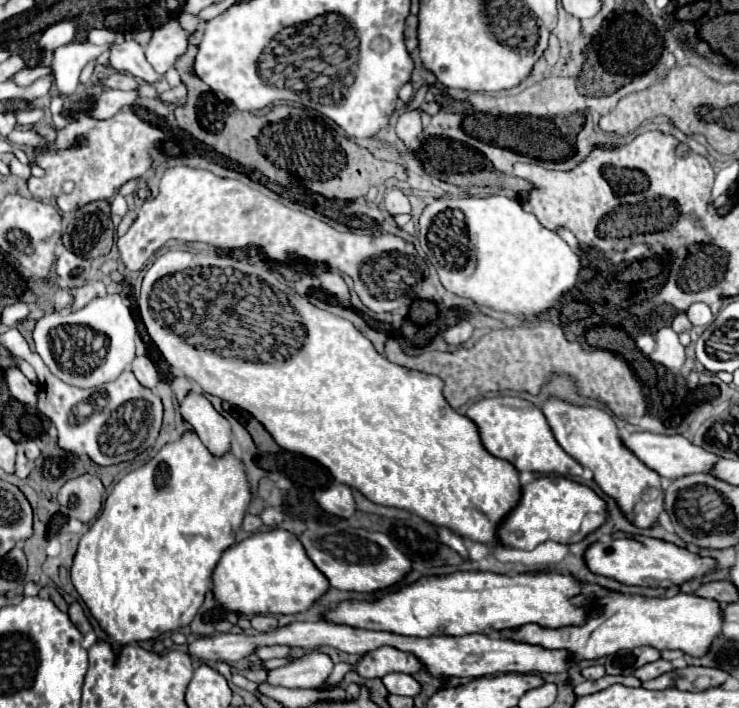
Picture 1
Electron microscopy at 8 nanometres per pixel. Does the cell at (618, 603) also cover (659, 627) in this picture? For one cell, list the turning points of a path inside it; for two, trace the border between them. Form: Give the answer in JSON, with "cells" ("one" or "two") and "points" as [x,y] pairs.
{"cells":"one","points":[[638,617]]}

